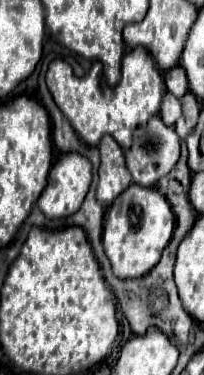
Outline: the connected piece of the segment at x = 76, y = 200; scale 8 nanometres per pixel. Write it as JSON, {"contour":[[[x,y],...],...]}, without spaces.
{"contour":[[[66,153],[58,159],[58,163],[52,167],[50,175],[48,175],[48,185],[44,187],[40,199],[38,199],[38,207],[40,211],[48,217],[48,219],[60,219],[60,217],[70,217],[74,211],[78,211],[78,207],[82,205],[82,199],[86,197],[88,189],[92,183],[92,165],[86,157],[78,155],[78,153]]]}

